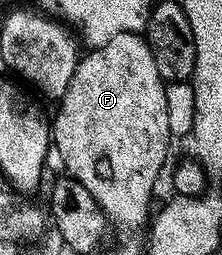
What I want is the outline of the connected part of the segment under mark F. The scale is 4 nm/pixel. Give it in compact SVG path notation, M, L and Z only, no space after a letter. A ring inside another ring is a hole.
M135 31L118 33L101 47L91 48L81 58L66 93L58 101L60 108L56 111L56 120L53 118L50 123L50 139L55 154L56 151L60 154L68 170L65 172L90 189L90 197L98 201L109 224L124 235L136 235L150 223L148 210L152 207L156 174L168 159L168 142L172 143L174 139L167 121L166 91L147 38Z

